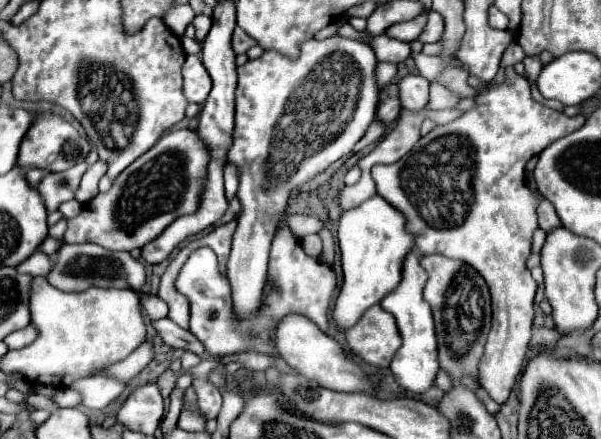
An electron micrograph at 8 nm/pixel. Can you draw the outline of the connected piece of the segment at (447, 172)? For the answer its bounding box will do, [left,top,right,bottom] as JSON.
[371,69,585,403]

